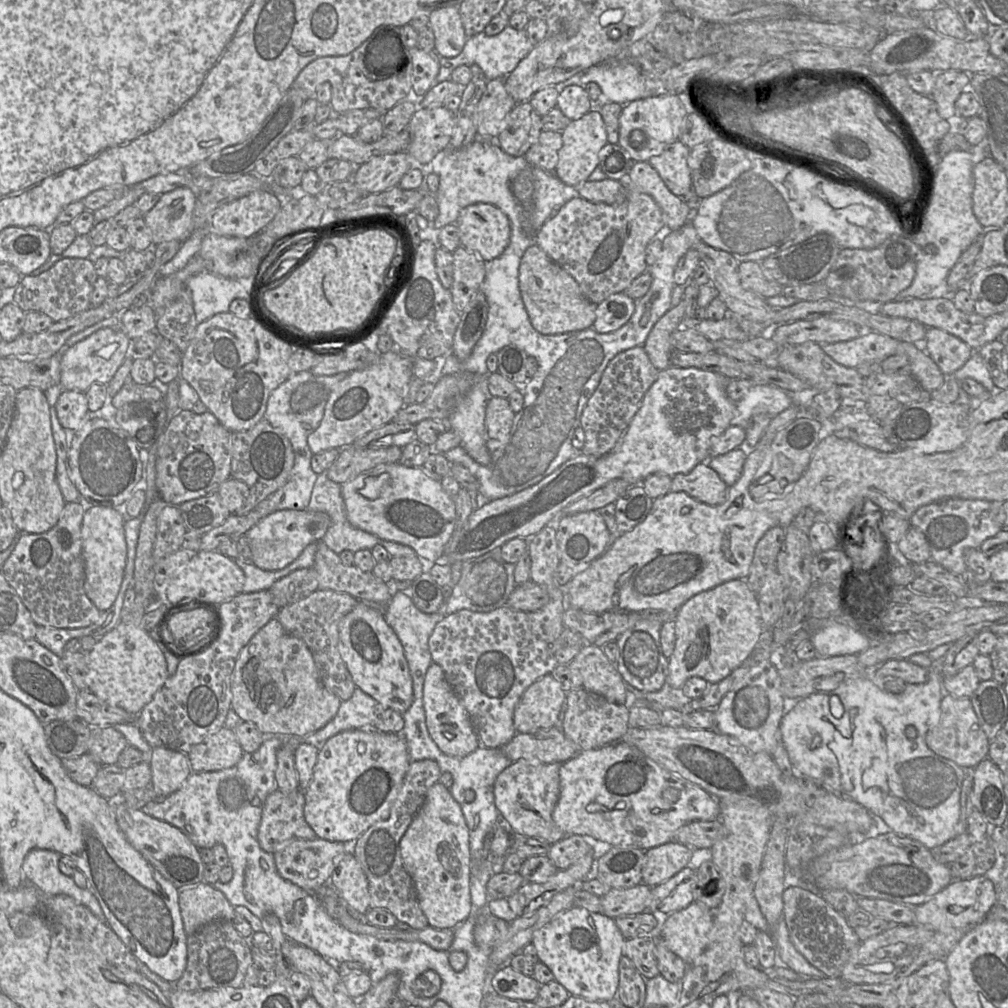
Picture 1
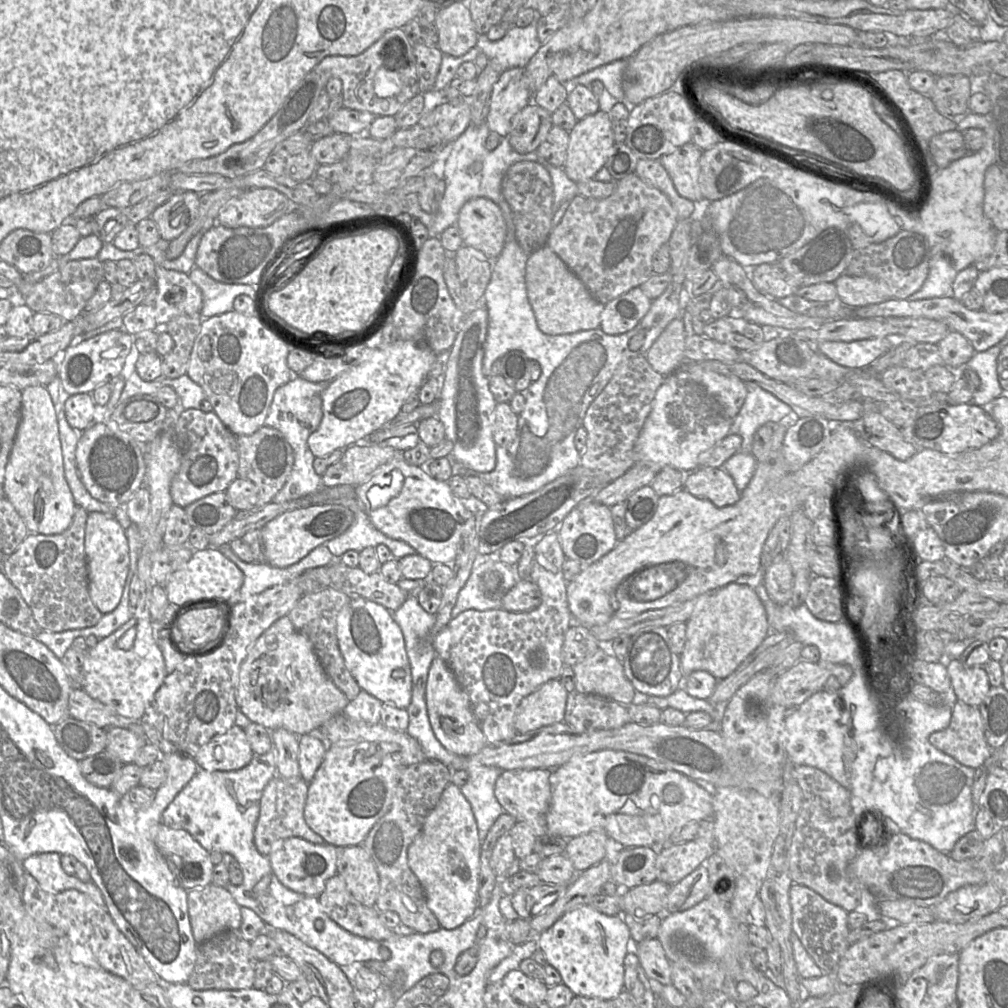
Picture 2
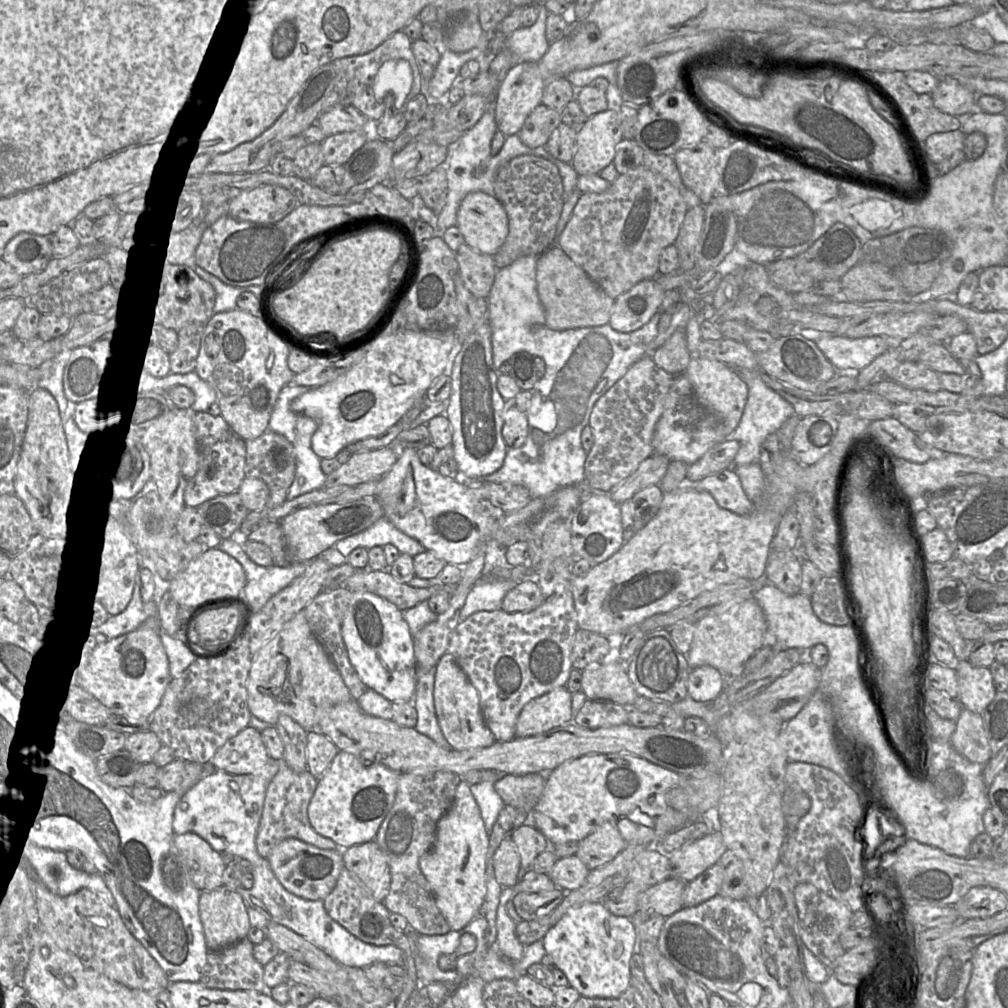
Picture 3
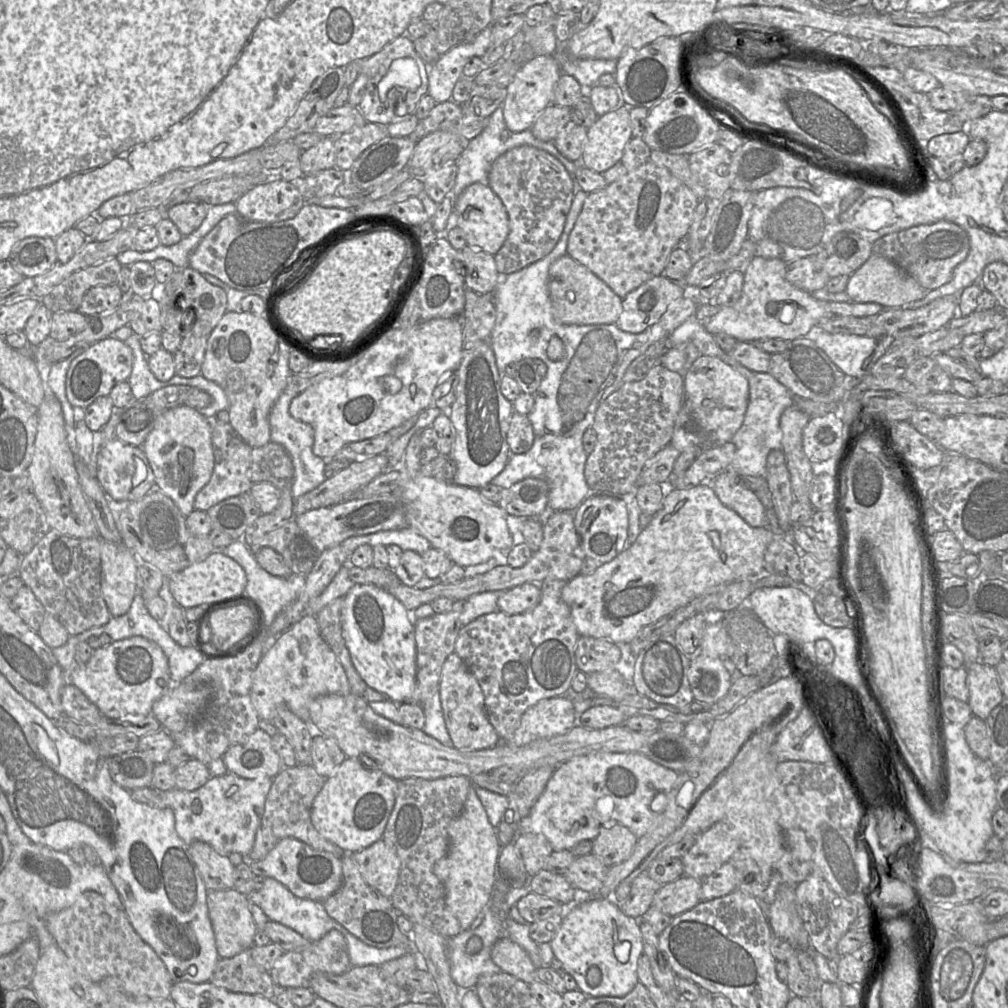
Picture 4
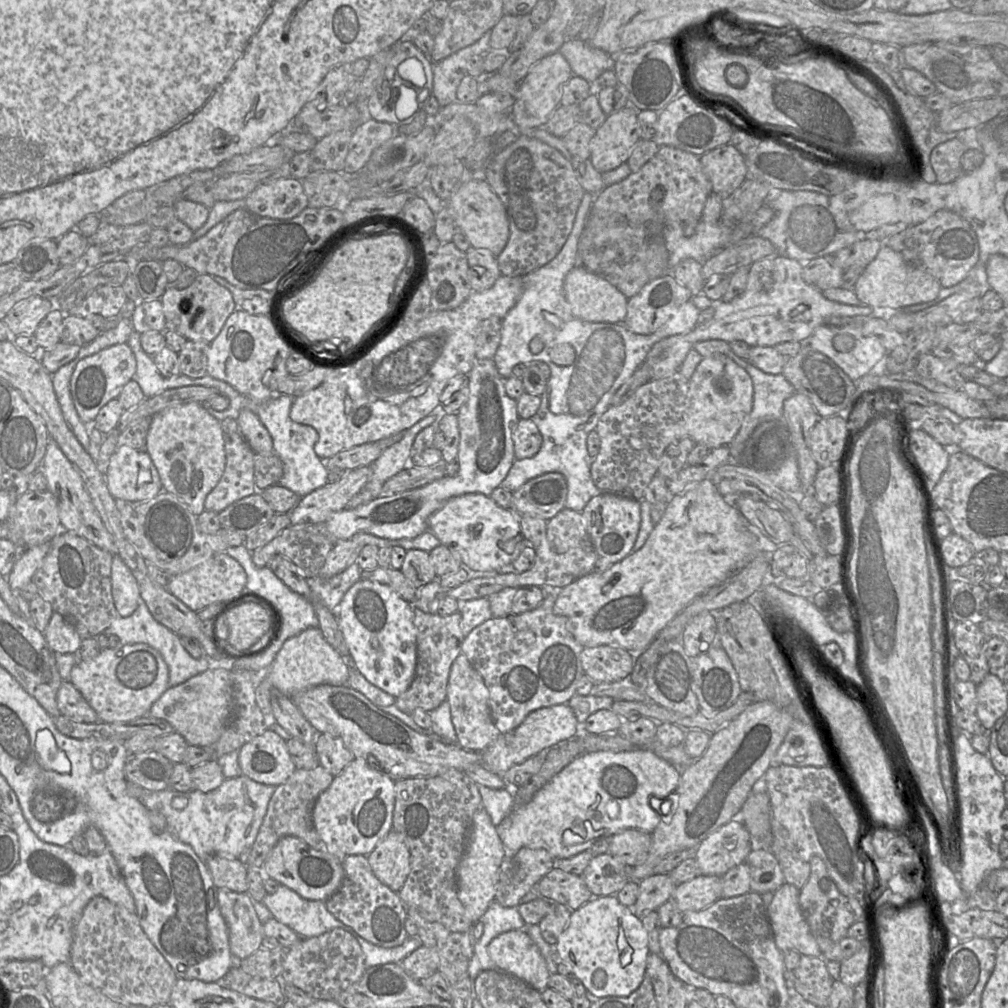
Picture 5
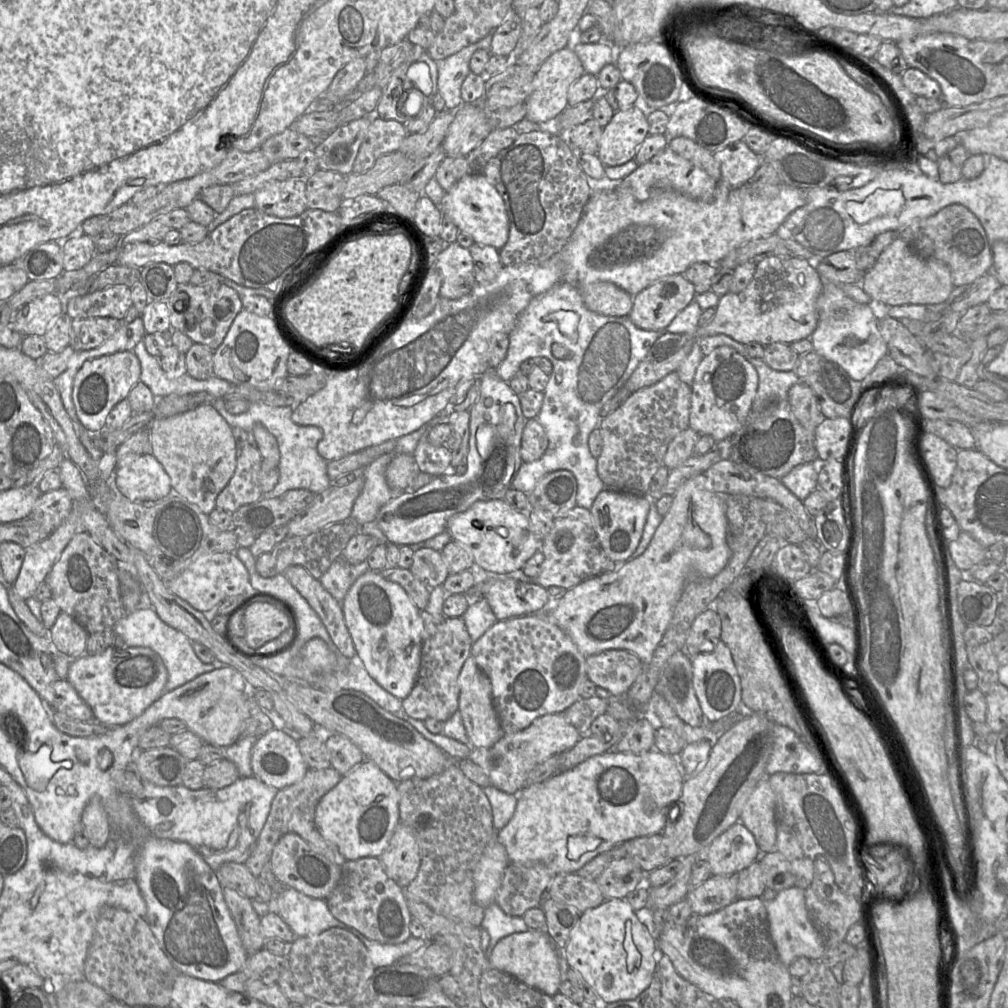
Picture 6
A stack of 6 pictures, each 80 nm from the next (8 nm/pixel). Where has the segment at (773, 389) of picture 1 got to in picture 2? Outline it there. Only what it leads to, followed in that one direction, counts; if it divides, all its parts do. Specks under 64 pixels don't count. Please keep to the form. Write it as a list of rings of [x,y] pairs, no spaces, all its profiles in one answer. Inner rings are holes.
[[[744,382],[747,388],[745,401],[732,419],[730,433],[742,438],[741,452],[752,452],[753,437],[757,429],[767,422],[778,423],[785,417],[795,421],[797,418],[792,408],[772,393],[754,382]]]

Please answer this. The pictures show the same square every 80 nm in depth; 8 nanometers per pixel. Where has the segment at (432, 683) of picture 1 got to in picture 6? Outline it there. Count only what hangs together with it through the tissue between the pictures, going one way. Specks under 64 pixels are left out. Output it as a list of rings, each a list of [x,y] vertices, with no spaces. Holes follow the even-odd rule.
[[[469,656],[463,664],[458,676],[458,685],[460,689],[458,712],[469,738],[470,746],[472,748],[492,746],[504,732],[493,704],[491,682],[472,656]]]

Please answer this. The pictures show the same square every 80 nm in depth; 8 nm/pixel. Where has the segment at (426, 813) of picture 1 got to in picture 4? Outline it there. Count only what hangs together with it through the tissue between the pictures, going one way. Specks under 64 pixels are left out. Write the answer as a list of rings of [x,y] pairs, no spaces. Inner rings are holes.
[[[473,785],[469,789],[462,812],[449,825],[448,836],[448,851],[434,864],[433,872],[444,885],[449,911],[464,931],[470,928],[492,898],[494,884],[499,876],[497,861],[502,848],[496,828],[490,824]]]

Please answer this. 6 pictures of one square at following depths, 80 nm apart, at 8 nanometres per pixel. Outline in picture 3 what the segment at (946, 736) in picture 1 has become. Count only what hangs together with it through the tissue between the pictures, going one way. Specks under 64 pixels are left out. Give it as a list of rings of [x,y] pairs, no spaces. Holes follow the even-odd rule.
[[[963,708],[951,736],[953,748],[970,762],[985,765],[991,758],[982,714]]]

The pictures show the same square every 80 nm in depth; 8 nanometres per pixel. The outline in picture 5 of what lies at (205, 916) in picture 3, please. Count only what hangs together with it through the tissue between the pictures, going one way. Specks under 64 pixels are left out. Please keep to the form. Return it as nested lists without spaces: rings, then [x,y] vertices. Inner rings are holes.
[[[226,888],[217,889],[216,901],[227,925],[229,947],[235,959],[244,959],[262,948],[262,923],[259,920],[252,898]]]

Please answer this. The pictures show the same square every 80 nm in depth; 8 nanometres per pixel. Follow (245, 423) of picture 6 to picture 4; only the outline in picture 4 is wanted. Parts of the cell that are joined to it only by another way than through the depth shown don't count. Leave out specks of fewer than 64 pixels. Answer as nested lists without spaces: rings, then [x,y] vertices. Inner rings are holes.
[[[284,390],[274,403],[270,414],[270,439],[282,445],[290,455],[294,466],[294,477],[291,488],[294,499],[318,487],[326,479],[324,469],[326,460],[313,453],[314,429],[310,424],[296,420],[290,415],[290,403],[300,393]]]

